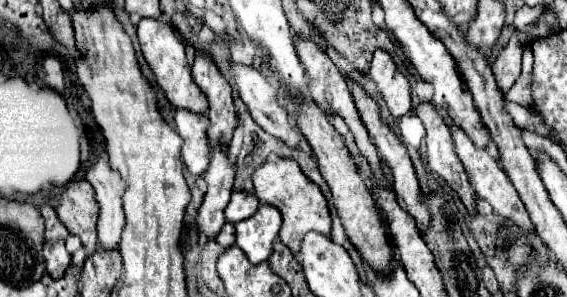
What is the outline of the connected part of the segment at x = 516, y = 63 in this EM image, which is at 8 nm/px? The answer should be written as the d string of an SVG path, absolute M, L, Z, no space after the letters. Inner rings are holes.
M516 32L512 36L512 42L508 42L508 46L500 52L500 56L496 58L496 62L492 66L492 74L496 76L496 84L502 94L508 94L508 90L520 78L520 60L518 58L522 56L522 46L526 42L528 42L528 34ZM518 40L522 40L522 42L518 44Z

